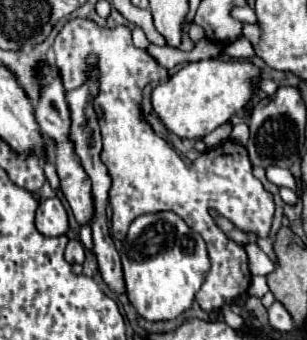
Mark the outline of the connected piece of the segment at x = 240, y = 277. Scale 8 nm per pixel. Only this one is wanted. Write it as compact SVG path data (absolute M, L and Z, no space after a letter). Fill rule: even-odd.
M77 18L63 26L53 44L53 66L57 68L65 90L73 90L83 84L87 74L87 54L99 56L95 76L101 82L101 90L95 98L95 106L99 106L99 126L103 136L101 160L105 166L109 162L109 174L113 180L113 186L109 190L109 202L113 210L111 236L123 240L127 236L129 224L141 214L161 210L179 214L193 230L203 236L211 258L211 270L195 300L205 312L221 310L225 304L233 304L235 298L247 292L251 282L247 254L237 242L223 234L223 230L215 224L211 210L231 220L239 230L255 234L257 238L269 236L275 212L273 194L269 194L253 176L253 166L249 162L245 146L229 138L221 142L221 146L199 154L199 158L187 166L179 158L179 154L151 130L151 126L141 118L139 110L141 90L149 82L167 78L169 72L159 66L147 50L133 46L131 32L125 26L99 28L93 20Z

